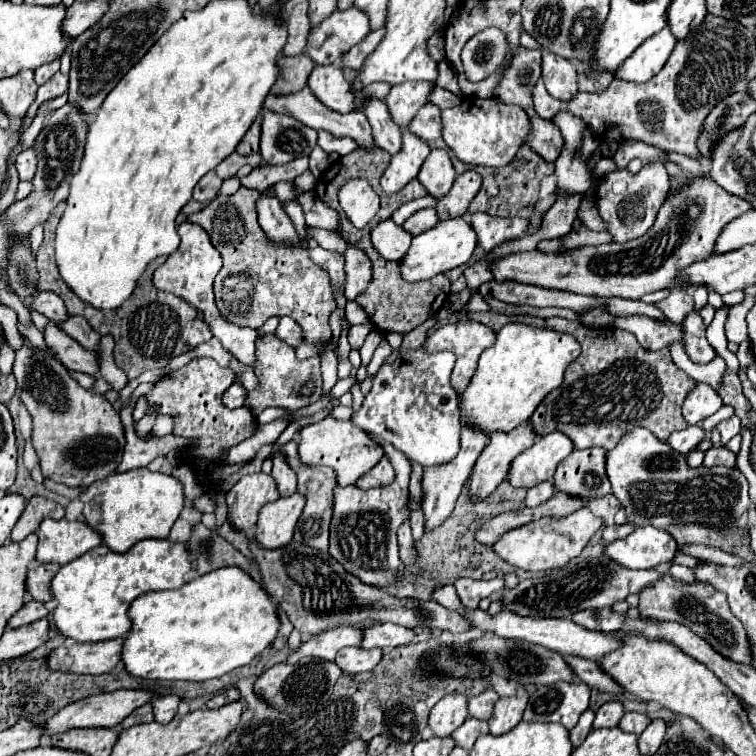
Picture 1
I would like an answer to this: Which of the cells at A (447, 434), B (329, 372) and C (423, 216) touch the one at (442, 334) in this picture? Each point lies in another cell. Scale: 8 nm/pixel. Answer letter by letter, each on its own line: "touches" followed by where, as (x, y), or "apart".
A: touches (454, 364)
B: apart
C: apart

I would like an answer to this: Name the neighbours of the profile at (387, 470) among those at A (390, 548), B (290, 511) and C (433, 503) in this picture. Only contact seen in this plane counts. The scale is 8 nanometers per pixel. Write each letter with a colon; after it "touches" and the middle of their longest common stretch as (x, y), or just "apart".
A: touches (380, 486)
B: apart
C: apart

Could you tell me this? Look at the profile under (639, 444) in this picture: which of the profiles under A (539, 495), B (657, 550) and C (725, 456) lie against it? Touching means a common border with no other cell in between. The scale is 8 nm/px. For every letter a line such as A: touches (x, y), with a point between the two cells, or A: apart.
A: apart
B: touches (651, 526)
C: touches (718, 465)

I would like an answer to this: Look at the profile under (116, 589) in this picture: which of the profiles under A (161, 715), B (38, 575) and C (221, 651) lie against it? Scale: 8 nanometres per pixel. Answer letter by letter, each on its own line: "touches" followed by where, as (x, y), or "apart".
A: apart
B: touches (51, 581)
C: touches (142, 594)

